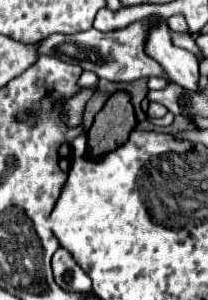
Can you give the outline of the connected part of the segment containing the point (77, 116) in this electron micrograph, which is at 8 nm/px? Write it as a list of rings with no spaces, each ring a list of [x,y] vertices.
[[[96,86],[84,87],[82,91],[75,95],[66,103],[66,113],[68,113],[68,125],[75,127],[83,122],[83,113],[87,102],[92,97]]]

